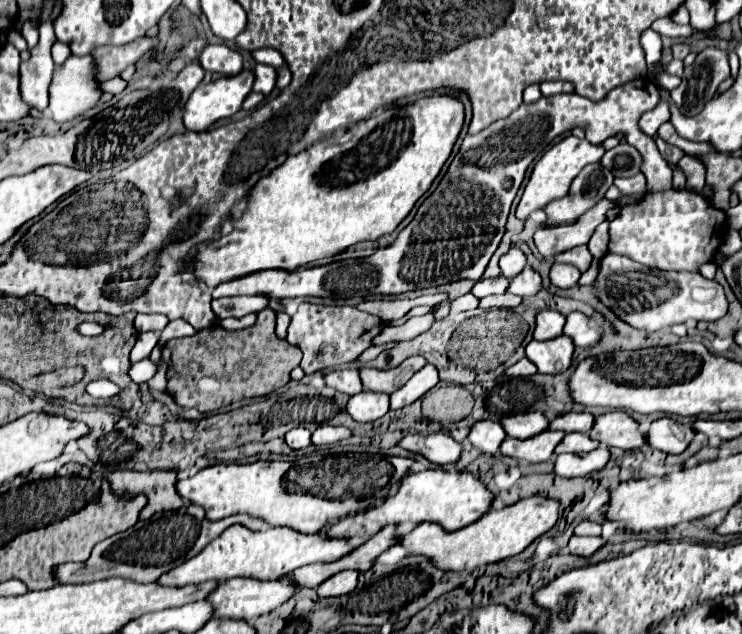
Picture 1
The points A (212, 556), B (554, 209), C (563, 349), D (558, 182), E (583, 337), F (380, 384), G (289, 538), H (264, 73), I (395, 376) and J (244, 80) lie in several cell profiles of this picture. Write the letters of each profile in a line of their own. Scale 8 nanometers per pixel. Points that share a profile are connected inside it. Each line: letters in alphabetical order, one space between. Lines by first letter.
A G
B
C
D
E
F I
H
J

